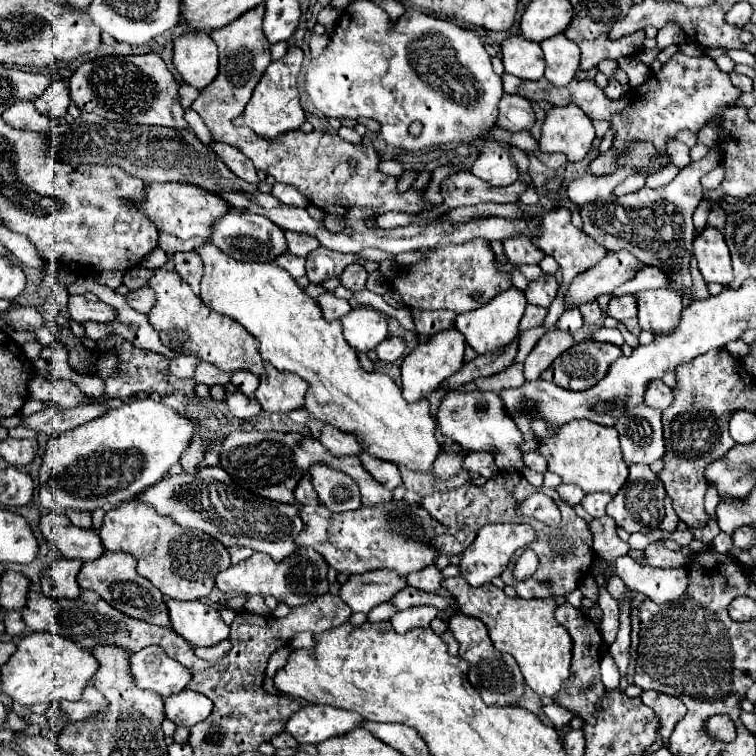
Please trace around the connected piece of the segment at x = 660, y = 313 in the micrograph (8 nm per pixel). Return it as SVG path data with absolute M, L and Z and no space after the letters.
M654 289L638 293L638 323L642 331L654 335L670 335L680 323L680 313L684 305L676 291Z

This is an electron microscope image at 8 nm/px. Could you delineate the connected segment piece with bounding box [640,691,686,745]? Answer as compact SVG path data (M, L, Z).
M644 691L640 697L642 697L644 705L654 709L654 713L660 717L660 735L666 745L674 725L686 715L686 705L678 697L658 693L658 691Z

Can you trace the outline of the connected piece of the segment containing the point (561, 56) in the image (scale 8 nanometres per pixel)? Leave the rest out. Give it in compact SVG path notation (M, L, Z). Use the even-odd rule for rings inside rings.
M558 33L554 37L548 37L540 43L544 51L544 61L546 61L546 73L544 77L556 85L568 85L578 71L578 61L580 61L580 49L574 41L564 37L564 33Z

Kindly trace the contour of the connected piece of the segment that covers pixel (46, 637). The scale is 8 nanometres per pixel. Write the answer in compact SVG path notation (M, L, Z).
M30 633L16 645L12 657L2 665L2 691L20 705L50 701L80 701L84 687L98 671L98 659L84 647L54 633Z

